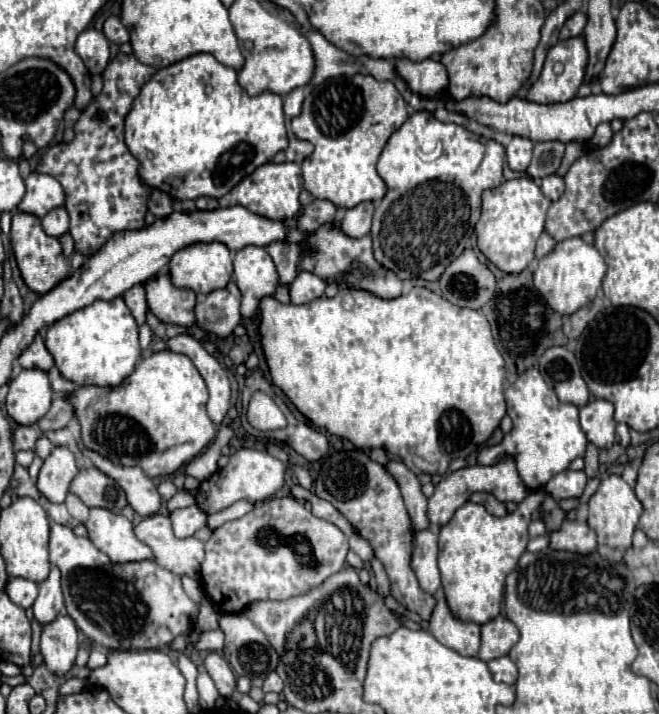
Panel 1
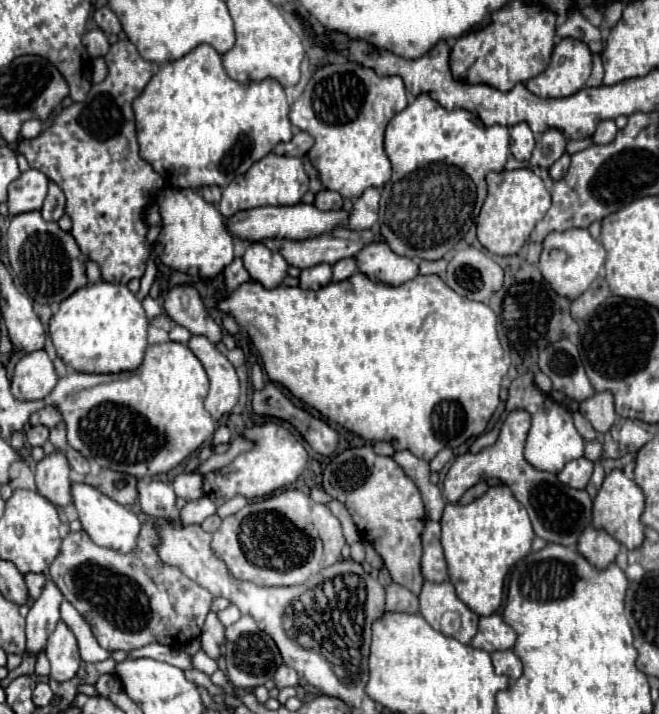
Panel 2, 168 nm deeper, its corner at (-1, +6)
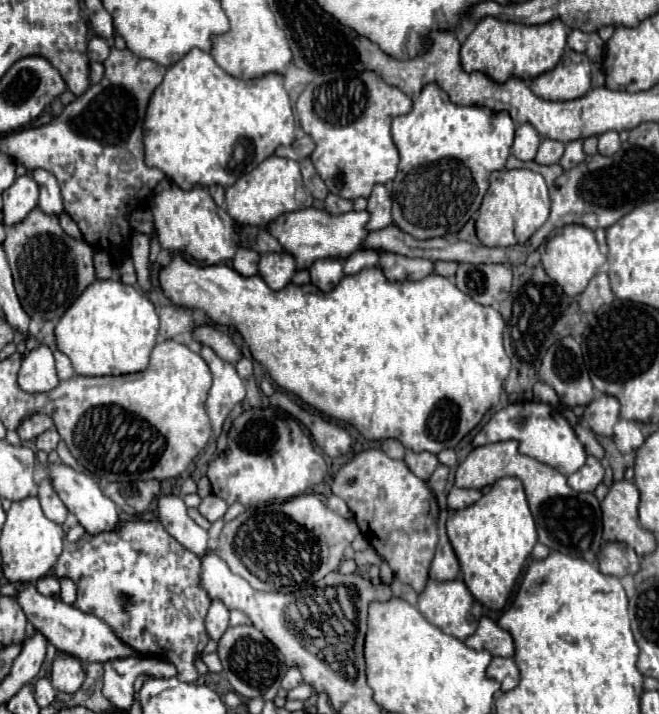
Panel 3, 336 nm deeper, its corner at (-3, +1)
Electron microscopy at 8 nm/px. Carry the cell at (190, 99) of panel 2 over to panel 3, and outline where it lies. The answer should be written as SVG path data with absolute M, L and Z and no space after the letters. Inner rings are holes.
M202 49L188 51L176 65L172 65L162 83L152 93L144 119L144 149L146 165L164 171L180 189L194 185L232 185L238 177L250 173L258 163L270 157L276 147L292 145L294 141L294 113L284 89L280 73L266 73L258 79L236 79L224 73L210 53Z

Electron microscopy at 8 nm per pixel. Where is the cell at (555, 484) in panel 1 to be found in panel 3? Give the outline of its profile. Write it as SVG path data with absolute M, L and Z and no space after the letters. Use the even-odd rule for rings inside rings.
M588 455L584 467L580 467L576 473L572 473L568 477L570 487L574 487L574 491L594 491L604 477L604 469L600 465L600 461L592 455Z

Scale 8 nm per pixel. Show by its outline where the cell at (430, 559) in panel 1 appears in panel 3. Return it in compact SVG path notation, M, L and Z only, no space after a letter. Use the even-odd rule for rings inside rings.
M442 511L440 513L440 519L438 519L440 541L438 541L436 555L434 555L432 565L430 565L430 579L438 579L438 581L456 579L458 573L460 573L460 563L458 563L458 557L456 557L450 541L448 541L444 523L446 523L446 511Z

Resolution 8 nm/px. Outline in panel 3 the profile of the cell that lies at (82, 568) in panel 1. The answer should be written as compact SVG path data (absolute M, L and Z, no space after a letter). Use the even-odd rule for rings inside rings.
M120 521L118 529L114 531L104 531L98 535L86 533L82 539L66 543L62 555L58 557L54 573L58 579L70 577L76 583L76 609L106 621L124 643L130 643L130 647L134 647L142 655L174 663L178 671L176 677L180 681L198 681L200 675L196 671L194 661L200 657L208 643L204 617L210 607L210 597L200 587L200 559L194 553L186 551L172 535L168 535L160 521Z

